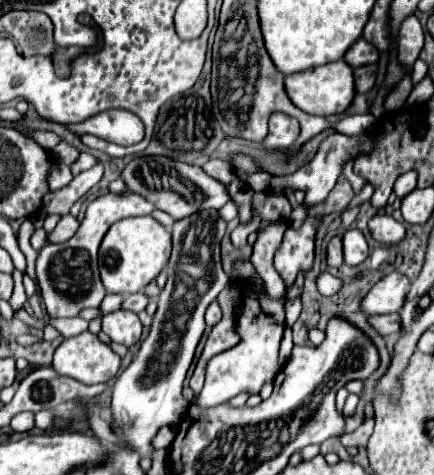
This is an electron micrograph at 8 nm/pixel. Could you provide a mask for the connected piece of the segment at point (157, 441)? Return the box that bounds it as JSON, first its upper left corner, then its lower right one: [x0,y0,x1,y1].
[152,426,174,448]

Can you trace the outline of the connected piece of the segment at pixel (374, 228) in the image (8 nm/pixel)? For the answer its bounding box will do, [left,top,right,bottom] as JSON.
[368,214,404,244]

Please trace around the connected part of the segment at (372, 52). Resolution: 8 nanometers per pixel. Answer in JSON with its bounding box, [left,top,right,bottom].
[344,38,378,68]

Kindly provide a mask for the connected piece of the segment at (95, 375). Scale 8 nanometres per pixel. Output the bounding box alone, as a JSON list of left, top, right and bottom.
[52,332,120,384]

